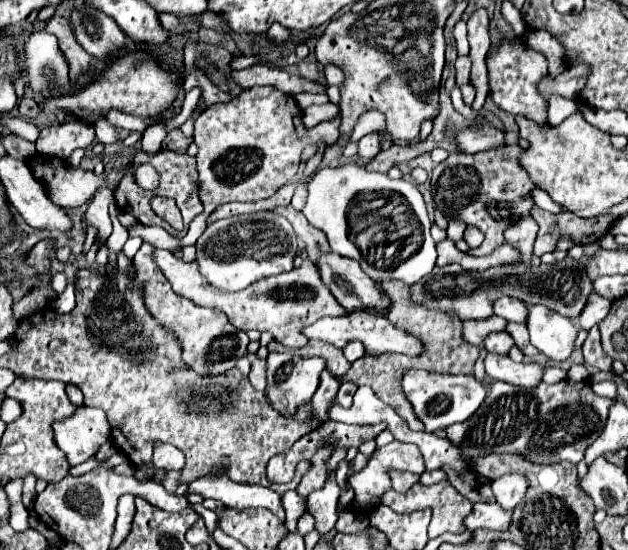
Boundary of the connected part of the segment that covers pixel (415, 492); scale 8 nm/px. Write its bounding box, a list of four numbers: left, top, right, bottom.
[383,482,471,534]

